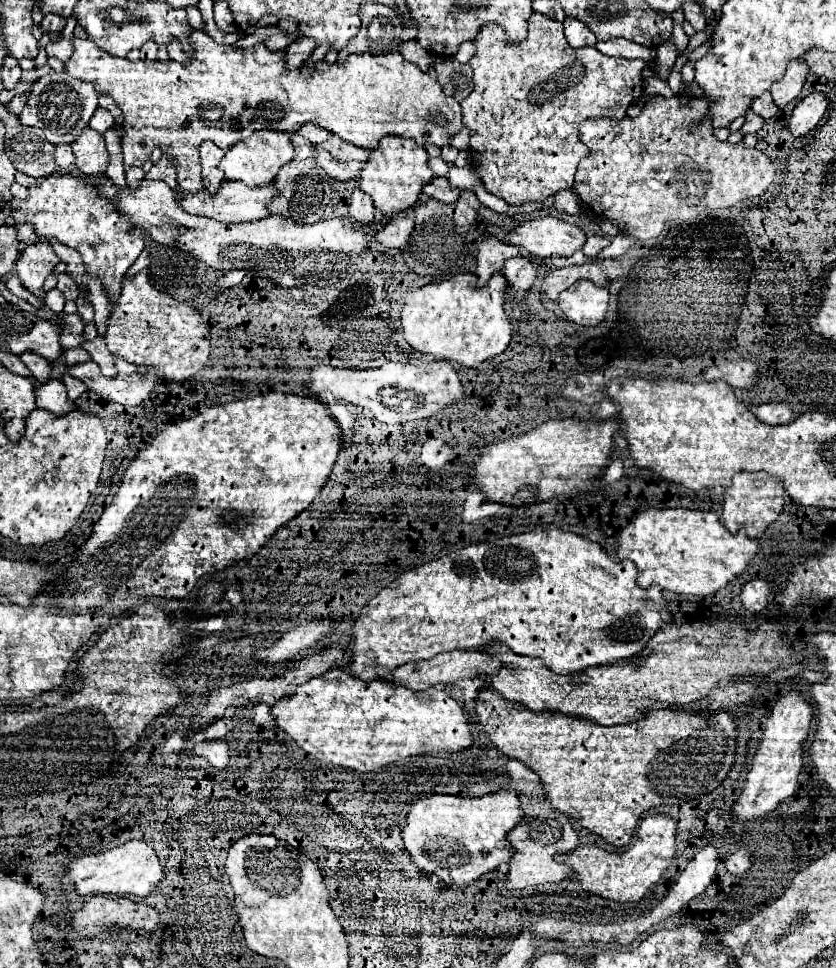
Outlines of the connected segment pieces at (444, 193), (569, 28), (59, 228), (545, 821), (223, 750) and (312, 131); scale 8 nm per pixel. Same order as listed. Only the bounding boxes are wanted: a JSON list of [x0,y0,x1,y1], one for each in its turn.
[[423,178,461,204],[563,18,597,48],[13,174,145,302],[505,812,577,890],[187,742,231,768],[297,124,331,144]]

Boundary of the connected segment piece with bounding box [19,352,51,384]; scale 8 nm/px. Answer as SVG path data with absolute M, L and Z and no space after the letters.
M25 352L25 354L21 354L19 358L25 362L25 366L31 370L31 376L33 376L39 384L49 382L49 378L51 378L51 364L49 364L45 358L41 358L41 356L33 354L33 352Z

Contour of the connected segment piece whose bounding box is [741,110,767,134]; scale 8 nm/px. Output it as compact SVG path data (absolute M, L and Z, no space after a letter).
M749 110L749 112L747 112L747 120L745 120L745 124L743 124L741 130L743 130L743 134L753 134L753 132L759 132L765 122L767 122L765 118L761 118L761 116L757 116L757 114L753 114L753 112Z

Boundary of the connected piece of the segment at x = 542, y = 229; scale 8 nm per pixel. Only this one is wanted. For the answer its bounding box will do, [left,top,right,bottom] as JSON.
[507,216,587,258]

